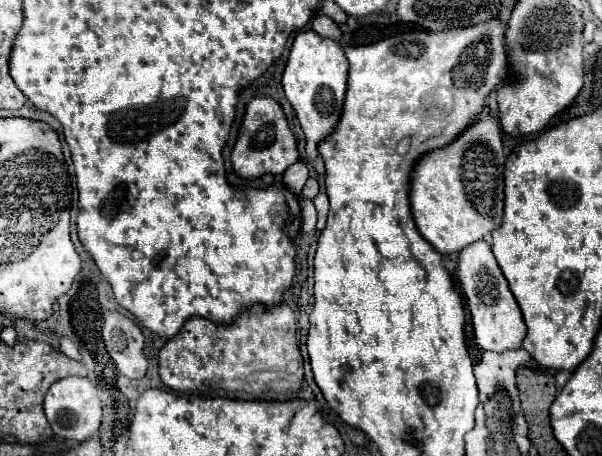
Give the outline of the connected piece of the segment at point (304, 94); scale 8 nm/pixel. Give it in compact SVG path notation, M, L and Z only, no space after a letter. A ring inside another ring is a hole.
M312 29L300 31L296 35L282 75L282 87L306 135L308 163L314 161L318 155L318 147L316 147L318 141L330 135L330 131L334 131L334 123L338 121L344 103L346 79L348 79L348 59L336 41L322 37Z

